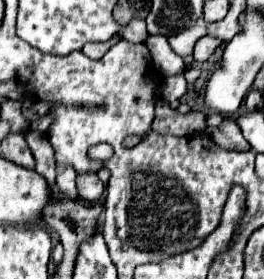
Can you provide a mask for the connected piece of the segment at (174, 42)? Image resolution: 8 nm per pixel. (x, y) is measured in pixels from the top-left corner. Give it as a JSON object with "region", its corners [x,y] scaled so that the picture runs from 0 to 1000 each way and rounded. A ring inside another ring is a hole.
{"region":[[[750,72],[727,100],[705,100],[705,108],[674,115],[674,122],[652,122],[636,136],[636,151],[644,151],[644,165],[652,165],[652,179],[667,194],[682,194],[689,208],[705,208],[705,201],[727,201],[735,194],[735,158],[773,122],[780,122],[780,79],[773,72]]]}

